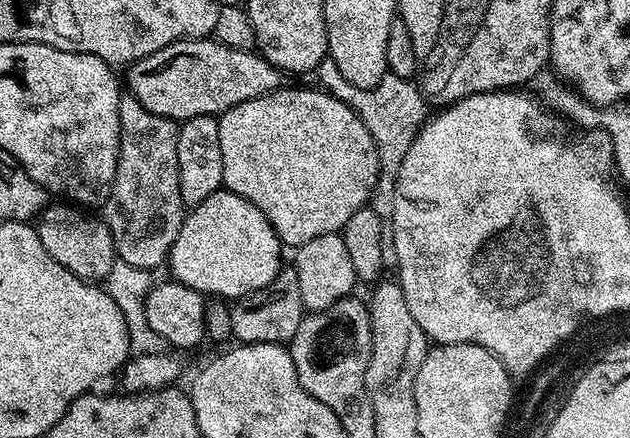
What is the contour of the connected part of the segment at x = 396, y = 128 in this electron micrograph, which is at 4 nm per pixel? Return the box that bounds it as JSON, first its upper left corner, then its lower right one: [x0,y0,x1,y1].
[321,59,428,268]

